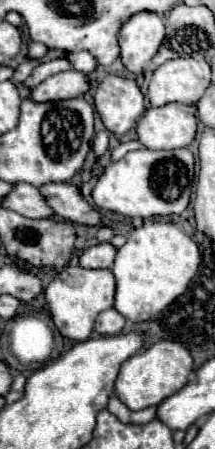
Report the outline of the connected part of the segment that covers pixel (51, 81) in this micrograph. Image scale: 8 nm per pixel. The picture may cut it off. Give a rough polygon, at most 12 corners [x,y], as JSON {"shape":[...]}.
{"shape":[[70,69],[42,81],[30,93],[38,103],[82,97],[88,77]]}

